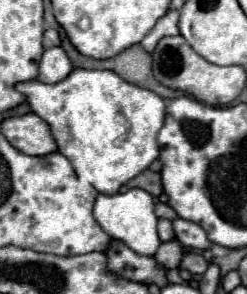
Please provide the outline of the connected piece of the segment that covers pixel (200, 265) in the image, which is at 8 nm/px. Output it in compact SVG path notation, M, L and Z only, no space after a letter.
M184 254L180 268L188 270L190 274L204 274L208 268L208 262L200 254Z

